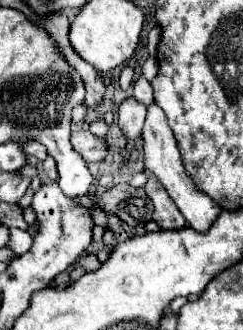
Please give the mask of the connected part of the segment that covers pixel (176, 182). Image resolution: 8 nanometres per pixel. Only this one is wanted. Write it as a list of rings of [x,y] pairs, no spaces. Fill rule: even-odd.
[[[156,103],[148,105],[148,115],[146,115],[142,139],[144,139],[144,165],[146,165],[146,171],[154,173],[160,179],[160,183],[166,187],[168,195],[174,199],[174,203],[178,205],[178,209],[182,211],[182,215],[186,217],[190,227],[194,227],[196,231],[208,231],[208,227],[214,223],[214,219],[218,217],[218,213],[222,209],[212,199],[208,199],[208,195],[198,191],[194,187],[192,179],[188,177],[188,173],[184,171],[182,159],[180,159],[180,153],[178,153],[178,147],[176,147],[176,139],[172,135],[168,119],[166,119],[164,111]]]

